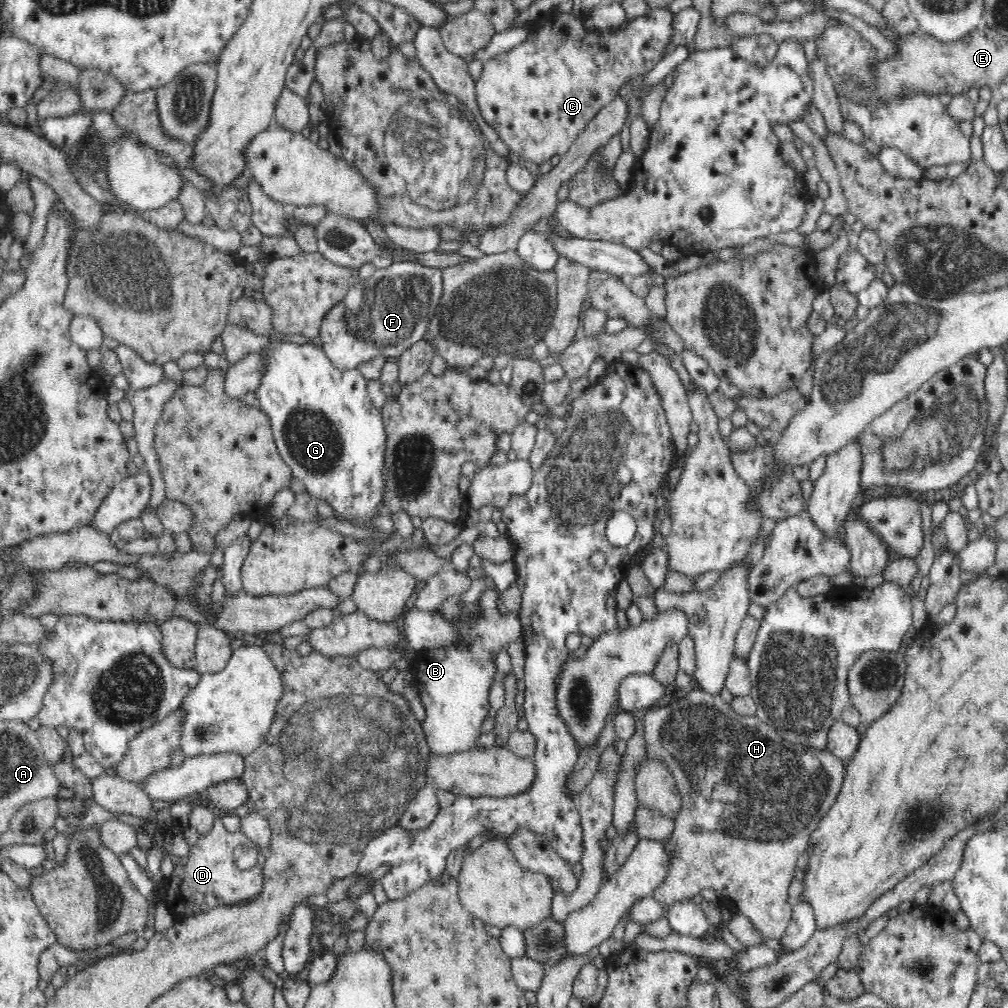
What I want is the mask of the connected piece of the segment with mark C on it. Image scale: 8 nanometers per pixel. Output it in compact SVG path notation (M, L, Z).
M667 7L658 8L650 10L647 15L635 17L623 28L591 32L585 26L584 18L575 16L572 11L560 12L554 8L546 14L552 24L548 32L544 26L538 30L532 26L524 42L483 64L480 78L475 80L476 100L482 117L515 155L537 165L554 154L562 156L587 123L598 115L603 106L614 100L624 82L645 75L665 58L665 51L671 44L674 16Z

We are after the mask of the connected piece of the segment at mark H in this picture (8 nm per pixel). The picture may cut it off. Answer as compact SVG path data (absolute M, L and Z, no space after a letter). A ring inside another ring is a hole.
M694 688L689 693L671 701L666 700L661 705L647 709L643 719L644 749L643 758L660 758L669 771L674 774L674 780L678 784L678 790L682 794L682 808L673 818L674 830L671 836L672 842L669 844L669 850L672 857L669 858L669 876L662 881L656 889L653 890L652 896L658 899L665 911L675 902L688 899L698 899L699 893L704 888L714 888L720 897L728 897L732 902L731 908L735 912L741 912L752 922L754 928L762 935L762 939L784 938L790 919L792 918L792 906L788 903L788 886L796 870L798 856L804 854L808 839L814 829L818 826L822 816L830 810L834 804L834 798L838 796L842 780L845 776L845 768L842 760L834 756L830 751L822 749L804 748L795 746L779 736L779 733L769 727L764 721L761 721L757 715L747 717L738 714L731 705L724 703L719 694L710 694L703 692L700 688Z

